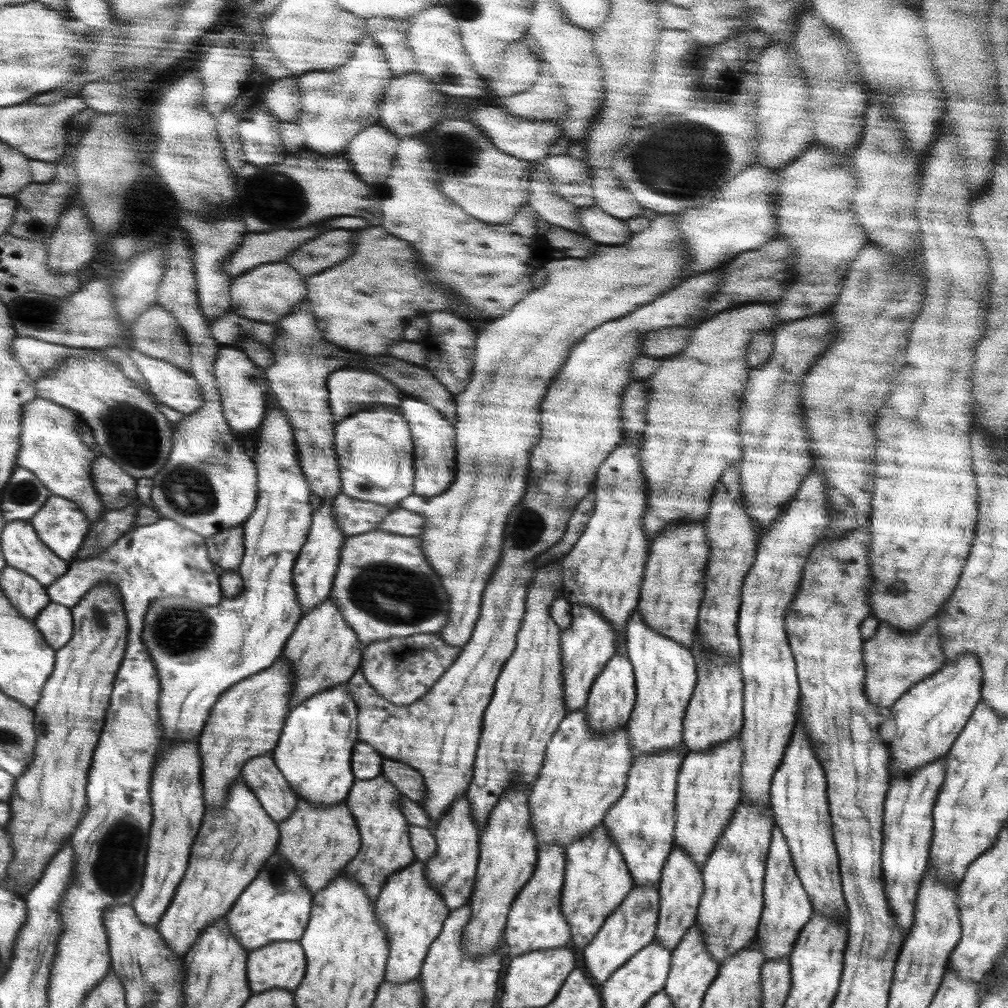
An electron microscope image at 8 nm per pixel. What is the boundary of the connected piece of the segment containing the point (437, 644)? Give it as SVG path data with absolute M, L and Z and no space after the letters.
M423 633L404 638L390 638L363 648L361 672L370 686L386 700L398 706L417 702L434 688L434 684L463 652L462 647L450 646L436 633Z

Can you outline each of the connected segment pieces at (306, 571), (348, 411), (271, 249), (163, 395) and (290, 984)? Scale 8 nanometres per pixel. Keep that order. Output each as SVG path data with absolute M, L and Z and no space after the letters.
M336 497L322 499L322 505L313 511L313 522L310 527L308 538L302 545L298 558L292 568L292 580L298 603L305 616L312 608L330 598L333 590L333 581L337 576L338 564L341 564L342 546L346 543L347 536L340 531L340 525L332 517L333 504Z
M344 368L333 372L329 376L329 389L329 401L334 404L332 407L334 421L338 423L362 412L362 408L373 409L379 406L398 408L404 397L400 394L400 388L386 380L384 376L380 376L380 374L372 372L372 370L360 370L360 368L356 368L356 370L354 368Z
M318 224L296 230L282 228L270 232L249 232L245 235L245 240L242 240L238 253L222 267L235 281L240 274L255 268L259 263L284 261L302 243L309 242L322 232L325 231Z
M132 347L130 351L150 390L160 402L188 415L197 413L204 407L204 390L192 372L181 369L172 361L146 354L138 348Z
M297 940L274 941L265 947L260 947L249 951L248 964L250 964L250 984L249 988L254 988L252 994L272 990L272 988L290 988L290 991L296 990L304 978L306 972L306 962L308 957L305 955L305 949L302 950L300 942Z

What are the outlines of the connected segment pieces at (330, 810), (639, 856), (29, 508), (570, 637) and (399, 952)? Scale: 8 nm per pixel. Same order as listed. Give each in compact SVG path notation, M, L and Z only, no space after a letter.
M302 799L293 815L278 823L278 828L281 831L281 840L276 853L294 864L294 871L298 868L298 872L306 876L305 885L314 895L338 876L338 872L358 854L361 847L356 819L345 800L330 807L316 807Z
M683 743L661 754L633 757L626 790L603 819L604 827L621 849L636 886L658 889L660 885L662 867L675 845L678 772L689 752Z
M18 468L3 494L3 508L8 523L30 521L46 506L53 492L36 472Z
M571 603L571 626L566 629L566 680L570 680L570 710L566 708L566 712L580 709L588 702L597 677L604 671L606 663L617 654L620 638L621 634L606 617L601 616L599 610L590 605Z
M418 860L390 875L390 878L386 880L385 887L382 888L382 892L377 898L374 904L376 919L388 933L388 958L383 982L392 981L392 983L400 984L419 978L422 967L425 964L426 955L429 954L429 948L438 938L438 935L441 934L445 920L452 914L449 905L446 904L446 900L439 892L431 888L430 880L426 877L425 864L423 861Z

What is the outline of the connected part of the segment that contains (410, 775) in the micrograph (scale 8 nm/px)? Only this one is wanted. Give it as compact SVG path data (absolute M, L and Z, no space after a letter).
M386 758L381 774L394 783L394 787L410 800L420 803L426 796L425 777L406 763Z

